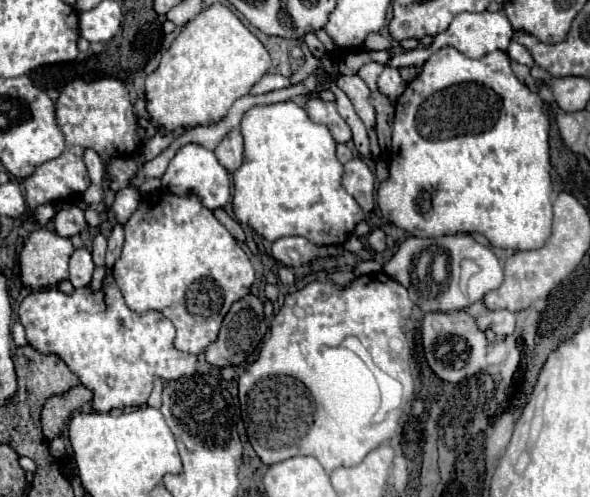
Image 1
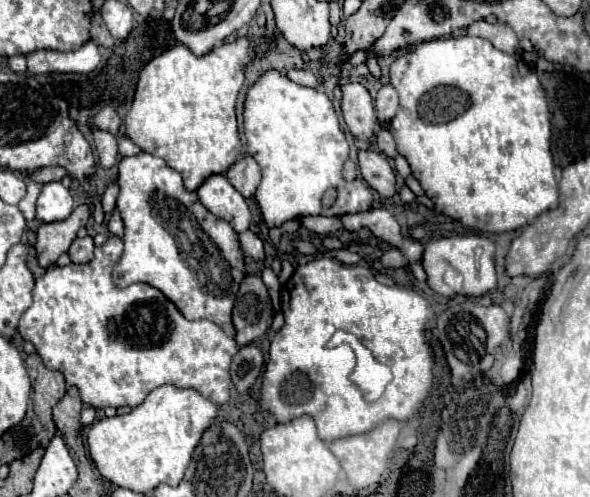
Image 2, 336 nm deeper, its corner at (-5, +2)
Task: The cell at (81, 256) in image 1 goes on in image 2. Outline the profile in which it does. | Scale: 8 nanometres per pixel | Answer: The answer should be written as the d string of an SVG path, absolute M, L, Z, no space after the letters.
M85 236L85 238L77 238L71 248L69 248L69 258L75 264L87 264L93 260L93 238Z

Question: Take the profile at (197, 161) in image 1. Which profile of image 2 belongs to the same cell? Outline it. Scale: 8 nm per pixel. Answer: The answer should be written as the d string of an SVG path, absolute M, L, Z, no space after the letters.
M211 174L205 178L205 182L197 188L197 196L209 212L227 220L239 234L249 228L249 206L223 174Z

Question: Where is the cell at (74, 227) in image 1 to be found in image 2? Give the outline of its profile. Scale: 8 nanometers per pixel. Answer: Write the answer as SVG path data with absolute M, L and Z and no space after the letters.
M61 182L43 184L41 196L37 200L37 220L59 222L73 212L73 198Z

